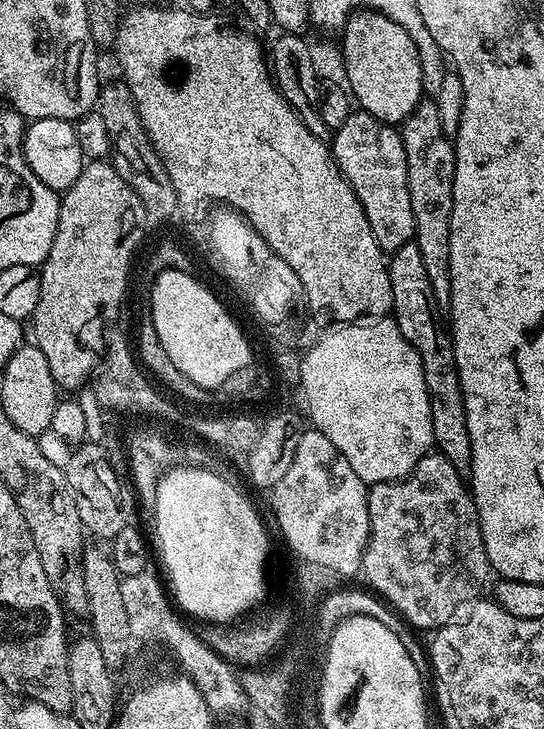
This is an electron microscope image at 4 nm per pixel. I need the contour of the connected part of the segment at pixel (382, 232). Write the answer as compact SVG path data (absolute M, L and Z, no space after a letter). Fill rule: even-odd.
M354 110L350 118L335 129L330 147L340 173L348 179L366 214L366 222L370 222L370 230L374 230L380 251L391 254L413 243L416 235L414 210L410 206L406 150L399 131L393 125L374 118L369 112Z

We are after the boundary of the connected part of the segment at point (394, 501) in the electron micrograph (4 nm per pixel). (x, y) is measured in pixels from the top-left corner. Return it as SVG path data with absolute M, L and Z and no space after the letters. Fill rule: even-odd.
M433 450L424 456L418 462L418 466L414 466L414 470L409 476L402 480L394 480L391 484L373 484L368 490L368 513L370 514L370 534L368 535L368 545L364 551L364 563L362 565L362 576L368 579L367 587L371 589L376 596L383 598L413 629L429 628L435 630L444 624L451 624L456 619L458 613L465 606L472 603L481 595L480 592L489 583L490 565L488 563L488 555L486 554L486 546L482 542L482 526L478 518L478 510L476 503L472 497L469 485L466 483L465 477L458 470L454 470L454 462L450 462L450 458L443 456L438 450Z

